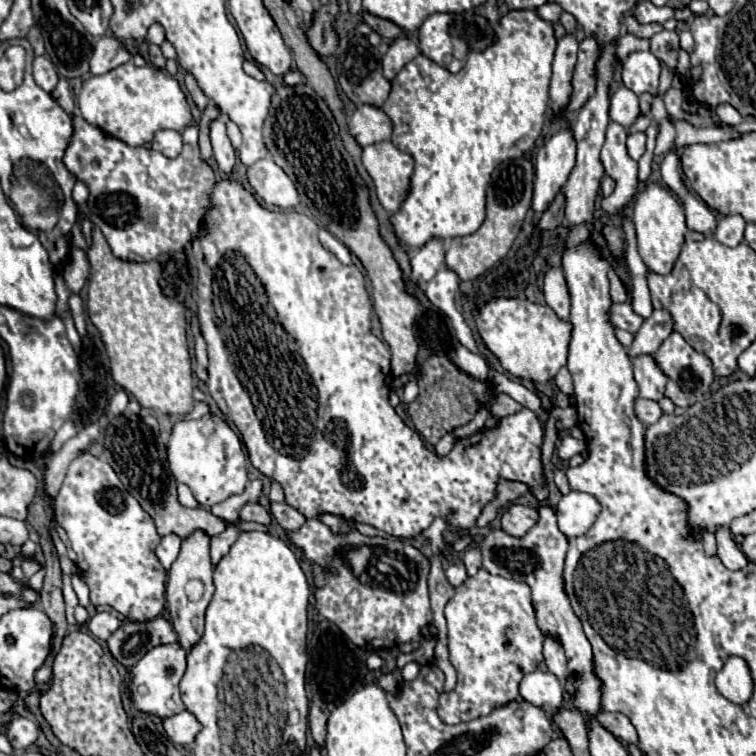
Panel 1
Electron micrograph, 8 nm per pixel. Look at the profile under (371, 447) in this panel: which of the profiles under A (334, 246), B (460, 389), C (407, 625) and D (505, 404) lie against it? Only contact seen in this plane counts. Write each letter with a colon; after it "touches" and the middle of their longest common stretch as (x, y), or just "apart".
A: touches (331, 251)
B: touches (415, 428)
C: touches (397, 537)
D: touches (512, 413)

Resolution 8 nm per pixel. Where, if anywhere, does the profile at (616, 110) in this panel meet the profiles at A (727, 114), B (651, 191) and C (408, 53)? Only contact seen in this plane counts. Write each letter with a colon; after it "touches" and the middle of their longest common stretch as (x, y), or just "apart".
A: apart
B: apart
C: apart

